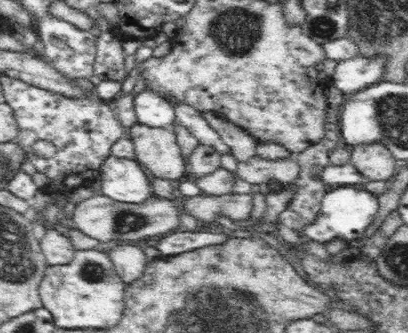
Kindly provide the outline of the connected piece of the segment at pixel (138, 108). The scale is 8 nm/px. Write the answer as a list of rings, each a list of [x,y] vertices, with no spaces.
[[[147,87],[133,99],[137,123],[152,128],[171,127],[176,121],[175,108]]]

